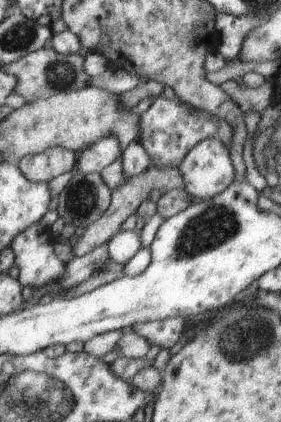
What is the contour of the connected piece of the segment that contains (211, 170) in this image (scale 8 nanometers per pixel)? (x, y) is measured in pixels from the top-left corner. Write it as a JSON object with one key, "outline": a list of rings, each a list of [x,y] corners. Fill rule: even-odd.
{"outline":[[[217,139],[192,147],[179,167],[186,192],[196,201],[206,201],[228,189],[236,178],[229,155],[228,147]]]}

